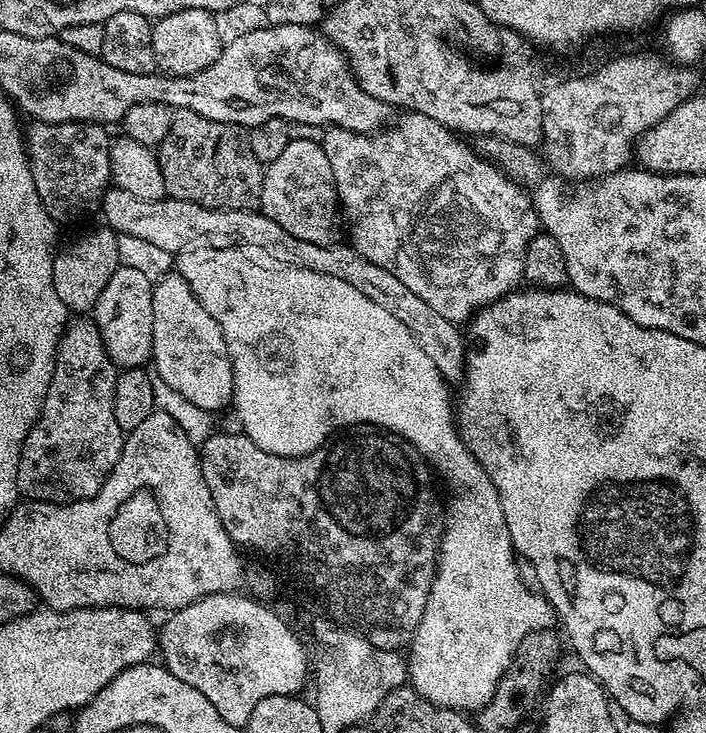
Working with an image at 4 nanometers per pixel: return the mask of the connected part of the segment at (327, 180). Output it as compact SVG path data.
M298 138L289 141L282 154L264 169L259 211L274 222L278 222L282 230L290 230L294 238L302 238L311 244L334 244L341 239L342 216L338 211L334 170L330 170L330 158L326 158L323 143L316 141L315 144L312 140L298 140Z

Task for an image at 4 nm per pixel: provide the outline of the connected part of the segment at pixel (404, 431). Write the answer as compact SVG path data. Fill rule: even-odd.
M208 248L205 252L188 250L179 257L178 271L181 278L186 281L194 290L194 294L202 302L208 313L218 322L218 326L224 331L224 341L228 347L228 357L232 363L232 399L231 403L236 404L236 416L240 419L239 427L243 435L249 436L262 450L282 457L303 458L309 452L316 451L325 443L331 432L338 428L350 424L378 424L392 433L395 437L405 436L418 451L423 459L427 461L429 467L436 471L452 487L452 516L450 512L450 523L445 527L441 537L440 551L438 553L438 567L436 577L432 583L432 589L426 602L426 610L418 622L416 631L410 637L412 649L406 652L408 661L408 679L411 687L420 692L431 704L438 705L439 708L449 708L461 714L476 714L480 709L487 708L496 697L496 690L500 687L500 679L507 674L512 666L512 661L516 658L518 646L537 627L536 619L540 616L540 611L546 608L545 601L541 599L535 591L524 585L524 580L520 577L520 568L516 565L518 553L512 544L510 530L506 526L506 514L502 508L502 498L500 491L494 486L490 474L479 462L476 461L472 452L464 444L464 439L460 437L457 417L454 415L454 400L448 397L449 385L440 376L434 362L430 362L430 357L422 350L422 346L415 340L414 334L390 314L390 310L383 308L378 302L371 300L362 290L350 286L350 282L342 282L342 278L330 278L326 274L318 274L314 270L305 268L293 268L291 266L271 266L267 268L264 264L255 264L248 256L243 256L240 252L235 252L232 248Z

